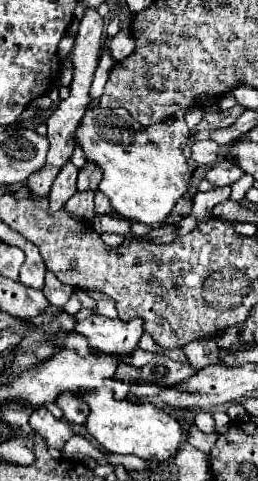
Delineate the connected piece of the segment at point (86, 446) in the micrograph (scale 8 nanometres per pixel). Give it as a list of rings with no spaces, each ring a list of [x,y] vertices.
[[[73,436],[66,442],[62,450],[63,458],[82,459],[86,456],[93,458],[100,465],[108,464],[107,454],[95,448],[84,436]]]

